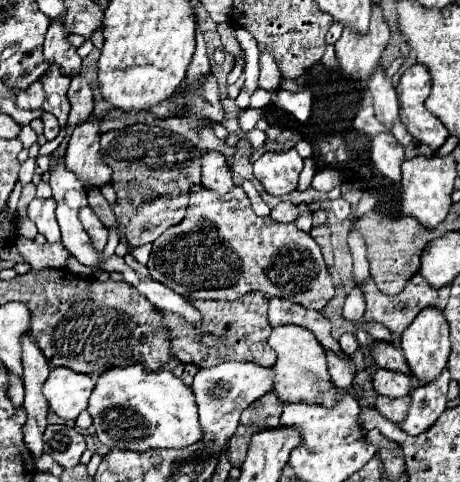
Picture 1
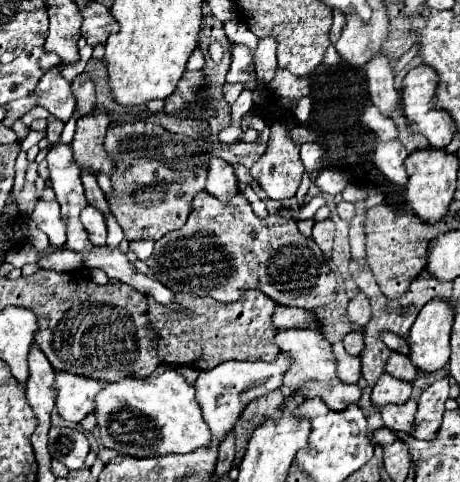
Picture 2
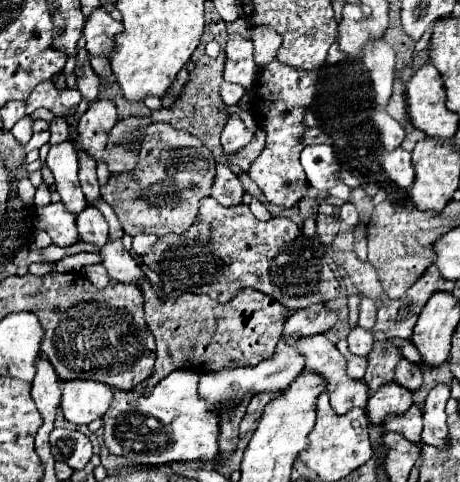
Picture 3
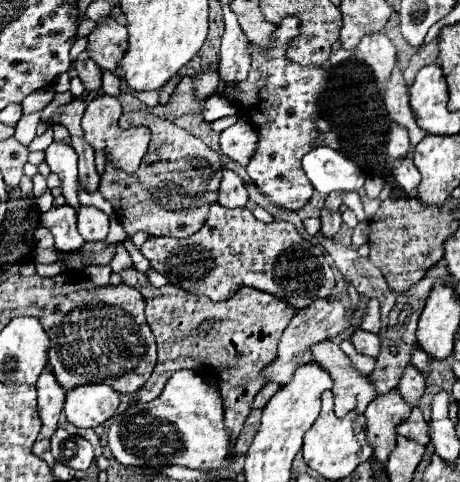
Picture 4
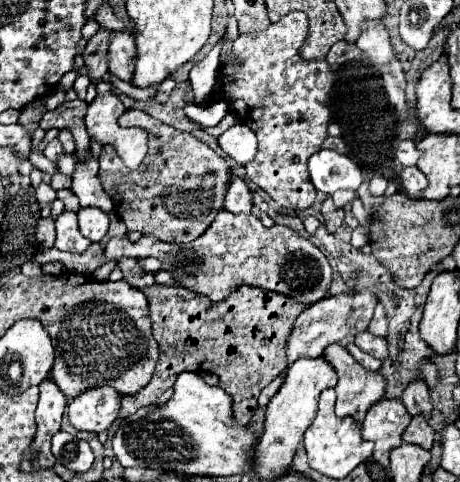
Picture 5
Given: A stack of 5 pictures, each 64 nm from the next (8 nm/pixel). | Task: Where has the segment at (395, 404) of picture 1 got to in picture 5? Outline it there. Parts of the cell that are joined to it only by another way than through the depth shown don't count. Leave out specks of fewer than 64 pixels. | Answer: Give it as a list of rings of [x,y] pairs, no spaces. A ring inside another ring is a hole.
[[[418,414],[418,416],[412,416],[408,428],[402,434],[402,440],[410,442],[410,444],[418,444],[418,446],[430,450],[430,446],[434,442],[434,430],[428,426],[424,416]]]

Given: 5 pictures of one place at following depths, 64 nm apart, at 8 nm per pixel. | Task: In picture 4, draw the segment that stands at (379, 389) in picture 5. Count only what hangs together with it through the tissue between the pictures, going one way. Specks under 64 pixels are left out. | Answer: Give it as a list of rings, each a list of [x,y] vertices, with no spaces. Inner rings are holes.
[[[322,340],[318,344],[312,344],[310,352],[312,352],[312,362],[322,366],[334,382],[332,394],[334,394],[336,416],[342,418],[350,410],[362,414],[370,404],[370,400],[376,396],[376,390],[372,388],[370,380],[360,376],[352,368],[348,356],[332,340]]]

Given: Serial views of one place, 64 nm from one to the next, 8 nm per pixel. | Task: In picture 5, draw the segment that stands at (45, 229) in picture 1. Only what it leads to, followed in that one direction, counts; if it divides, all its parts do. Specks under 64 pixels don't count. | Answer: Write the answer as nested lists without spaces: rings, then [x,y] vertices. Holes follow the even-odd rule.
[[[64,210],[60,216],[54,220],[56,228],[56,248],[66,250],[66,252],[84,252],[90,246],[90,240],[84,238],[78,230],[76,214],[70,210]]]

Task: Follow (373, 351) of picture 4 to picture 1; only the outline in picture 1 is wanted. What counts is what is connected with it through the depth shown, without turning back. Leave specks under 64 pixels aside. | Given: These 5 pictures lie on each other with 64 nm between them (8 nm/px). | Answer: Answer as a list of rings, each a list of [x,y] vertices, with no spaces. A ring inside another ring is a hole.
[[[342,334],[340,338],[338,338],[338,342],[340,342],[340,346],[342,346],[342,350],[346,352],[346,354],[354,354],[356,352],[356,348],[358,348],[358,340],[356,340],[356,336],[354,334]]]

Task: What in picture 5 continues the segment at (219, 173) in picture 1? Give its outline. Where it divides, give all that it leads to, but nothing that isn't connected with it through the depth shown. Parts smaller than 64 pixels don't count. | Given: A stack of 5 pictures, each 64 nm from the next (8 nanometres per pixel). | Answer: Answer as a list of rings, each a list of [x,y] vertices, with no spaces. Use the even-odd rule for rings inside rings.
[[[232,176],[228,182],[228,190],[224,196],[224,208],[228,208],[230,212],[250,212],[252,208],[252,196],[250,196],[250,188],[246,186],[246,182],[238,176]]]

